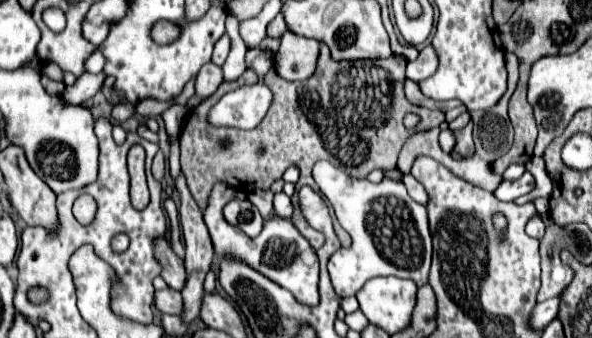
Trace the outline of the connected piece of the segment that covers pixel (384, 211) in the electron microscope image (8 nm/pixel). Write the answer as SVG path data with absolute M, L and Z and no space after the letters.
M329 161L315 163L313 179L319 191L331 203L341 227L353 239L353 245L349 249L339 249L327 263L331 285L341 299L357 295L365 281L373 277L393 275L399 279L411 279L417 287L427 283L431 267L427 209L409 197L403 181L389 177L383 177L379 183L355 179Z

